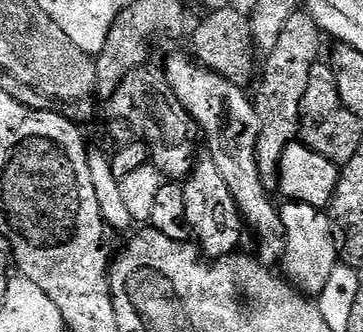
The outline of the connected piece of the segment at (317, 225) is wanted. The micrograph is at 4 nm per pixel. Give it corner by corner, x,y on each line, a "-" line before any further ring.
288,201
280,206
279,215
286,231
282,272
304,296
319,297
327,286
333,269
339,264
334,222
324,210

